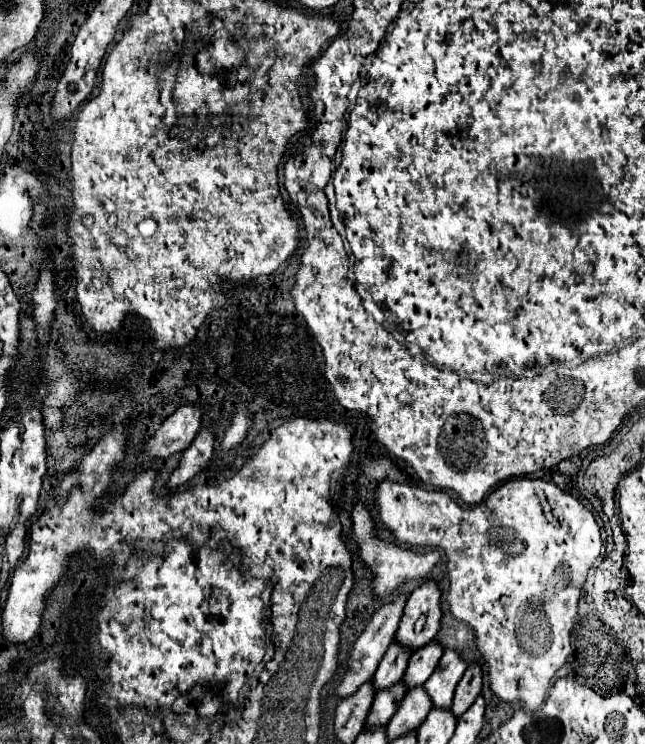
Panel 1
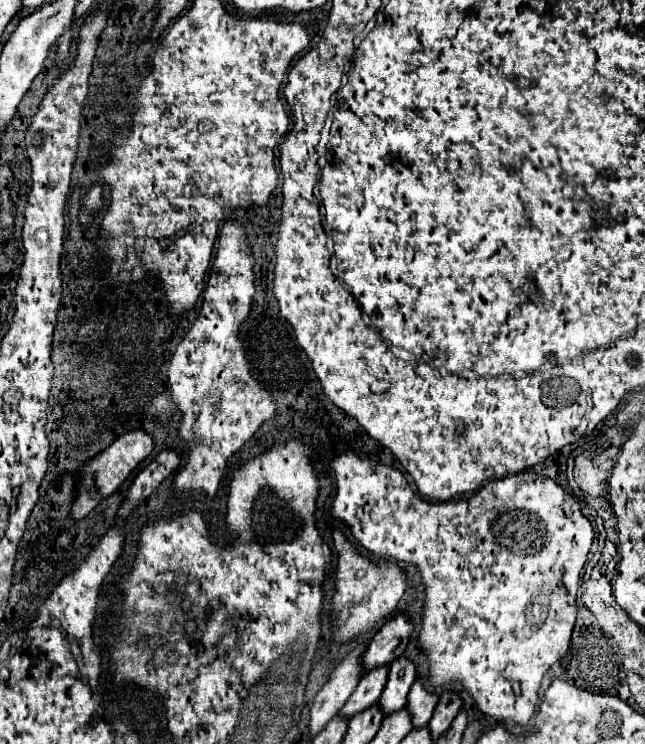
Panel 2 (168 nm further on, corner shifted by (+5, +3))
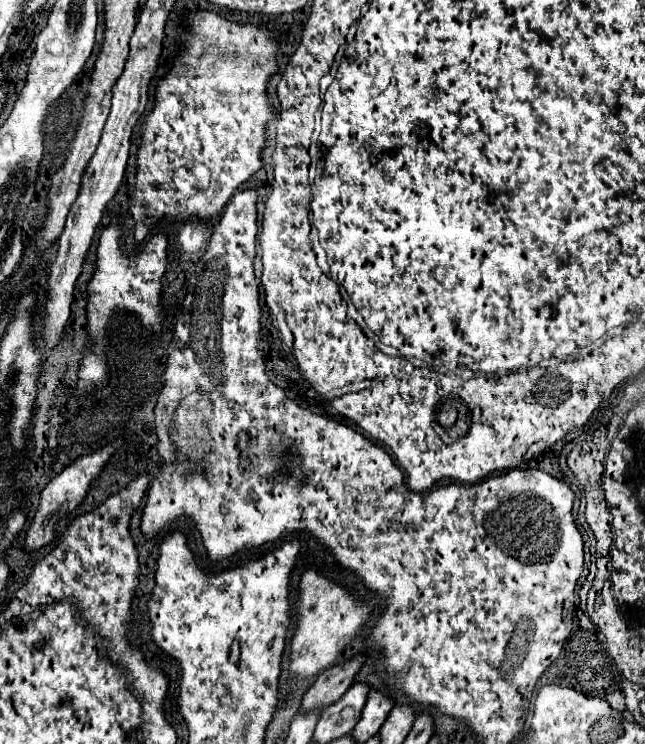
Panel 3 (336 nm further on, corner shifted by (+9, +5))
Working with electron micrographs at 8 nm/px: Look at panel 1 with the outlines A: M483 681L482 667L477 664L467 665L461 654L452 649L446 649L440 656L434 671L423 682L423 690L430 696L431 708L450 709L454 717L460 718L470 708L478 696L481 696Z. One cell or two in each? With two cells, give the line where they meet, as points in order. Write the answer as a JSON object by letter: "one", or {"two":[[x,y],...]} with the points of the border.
{"A":{"two":[[468,665],[455,685],[449,708]]}}

